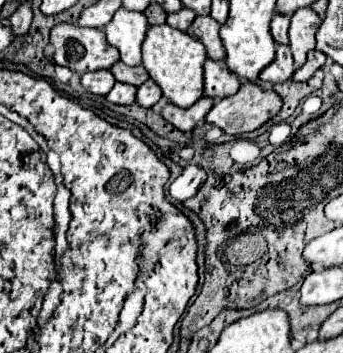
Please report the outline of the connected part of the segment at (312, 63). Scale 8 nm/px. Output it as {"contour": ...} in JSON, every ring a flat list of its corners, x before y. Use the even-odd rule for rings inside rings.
{"contour":[[316,49,310,51,306,63,292,75,292,81,308,81,324,65,324,61,326,61,326,55,324,53,318,53]]}

